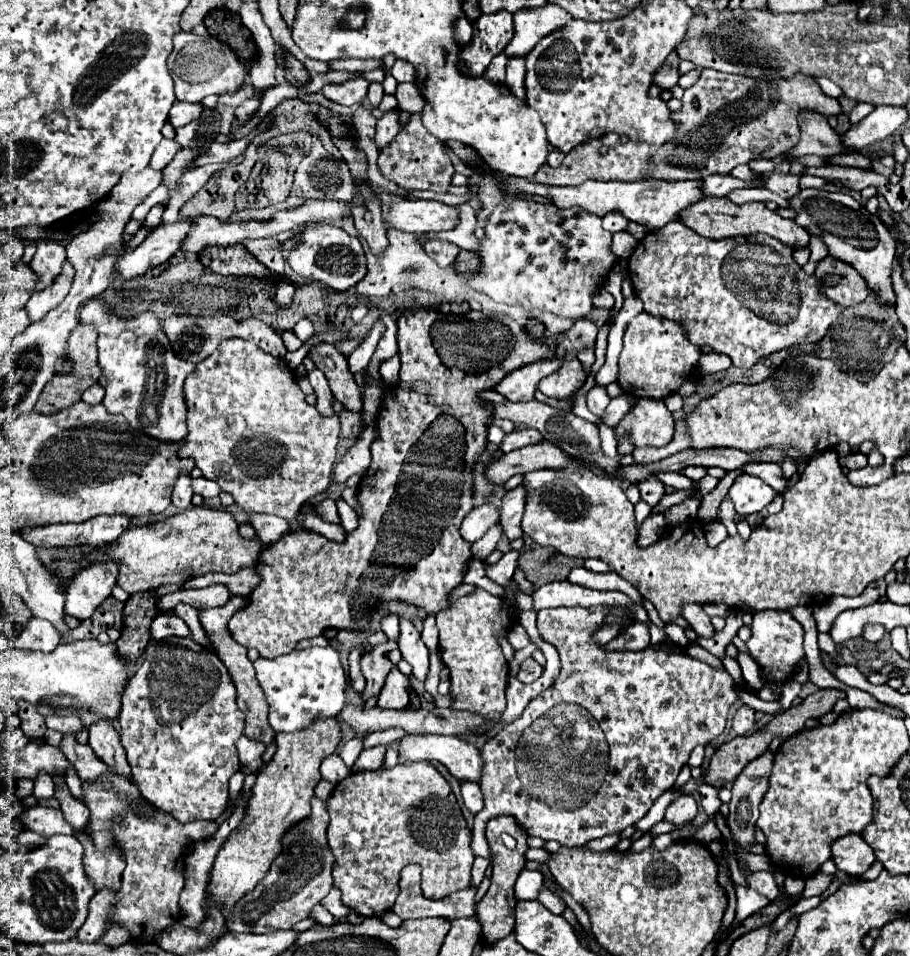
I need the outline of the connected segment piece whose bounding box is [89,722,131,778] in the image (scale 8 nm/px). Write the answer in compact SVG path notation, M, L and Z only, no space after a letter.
M97 722L97 726L89 728L89 746L93 752L117 774L123 778L131 778L131 768L125 758L125 750L119 742L119 732L113 724Z

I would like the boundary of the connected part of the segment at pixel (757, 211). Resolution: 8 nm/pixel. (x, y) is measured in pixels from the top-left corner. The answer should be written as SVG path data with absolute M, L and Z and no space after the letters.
M701 198L693 206L687 206L685 210L681 210L679 222L685 224L687 228L691 228L695 234L699 234L703 238L711 238L711 240L751 236L751 234L763 232L763 234L769 234L769 236L773 236L773 238L777 238L783 244L789 244L793 248L809 244L809 232L805 232L793 220L781 218L777 212L769 210L763 202L749 202L749 204L737 206L729 198Z

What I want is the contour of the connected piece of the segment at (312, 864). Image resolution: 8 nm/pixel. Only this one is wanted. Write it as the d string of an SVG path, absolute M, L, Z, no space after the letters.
M313 798L313 810L307 818L291 826L281 838L281 852L273 860L267 876L259 880L253 892L245 894L233 908L233 912L223 910L225 924L229 932L247 932L247 934L269 934L275 930L289 930L293 924L305 920L309 910L325 898L333 886L331 870L335 858L327 844L327 824L329 814L323 800Z

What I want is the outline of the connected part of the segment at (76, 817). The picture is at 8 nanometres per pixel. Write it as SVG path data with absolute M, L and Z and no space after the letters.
M55 776L55 780L59 782L59 784L57 784L57 790L55 790L55 798L61 802L61 812L63 812L65 818L73 824L75 836L77 836L79 830L85 828L87 822L89 822L89 810L87 810L81 802L77 802L75 798L71 798L71 794L67 792L67 784L63 784L61 778Z

